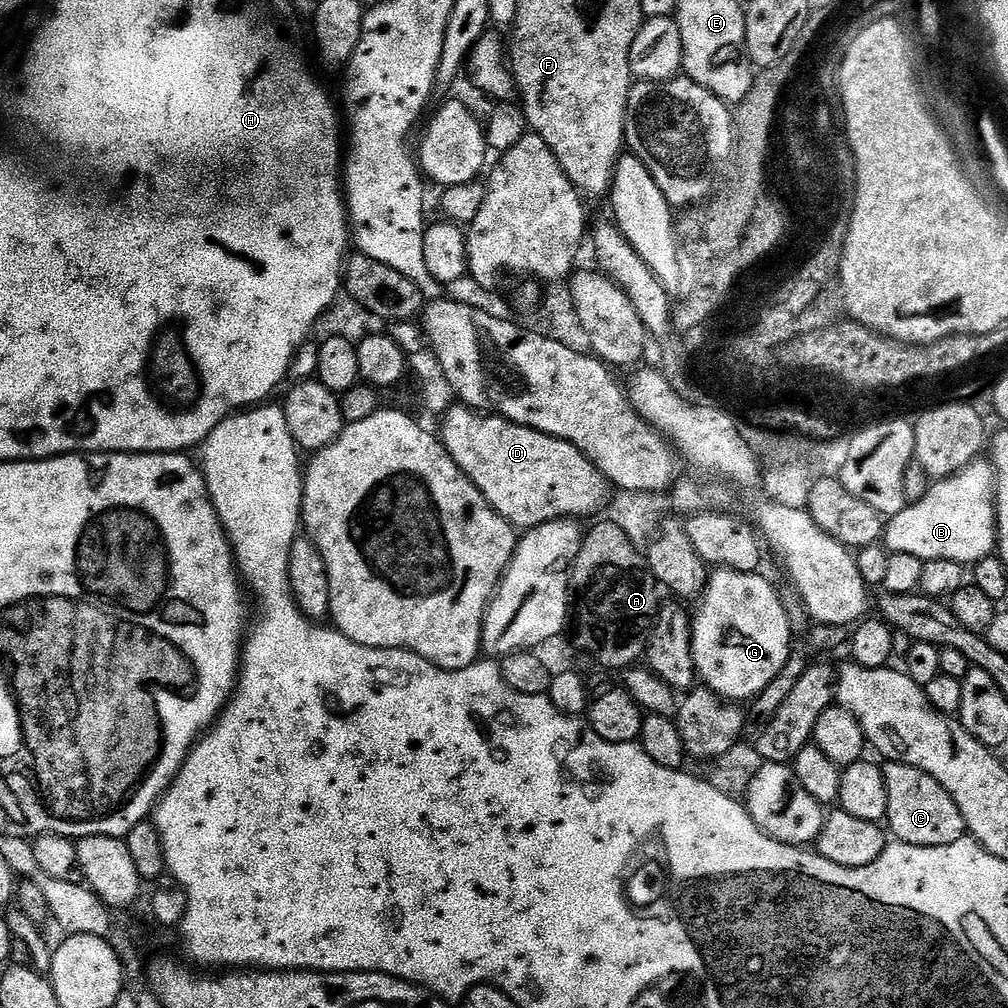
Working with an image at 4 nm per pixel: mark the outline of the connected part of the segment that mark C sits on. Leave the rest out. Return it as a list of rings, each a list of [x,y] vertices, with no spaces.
[[[904,770],[901,773],[900,796],[898,792],[890,816],[890,828],[895,839],[897,836],[901,845],[919,848],[950,848],[959,845],[963,841],[960,839],[968,832],[968,824],[952,795],[924,772]]]

